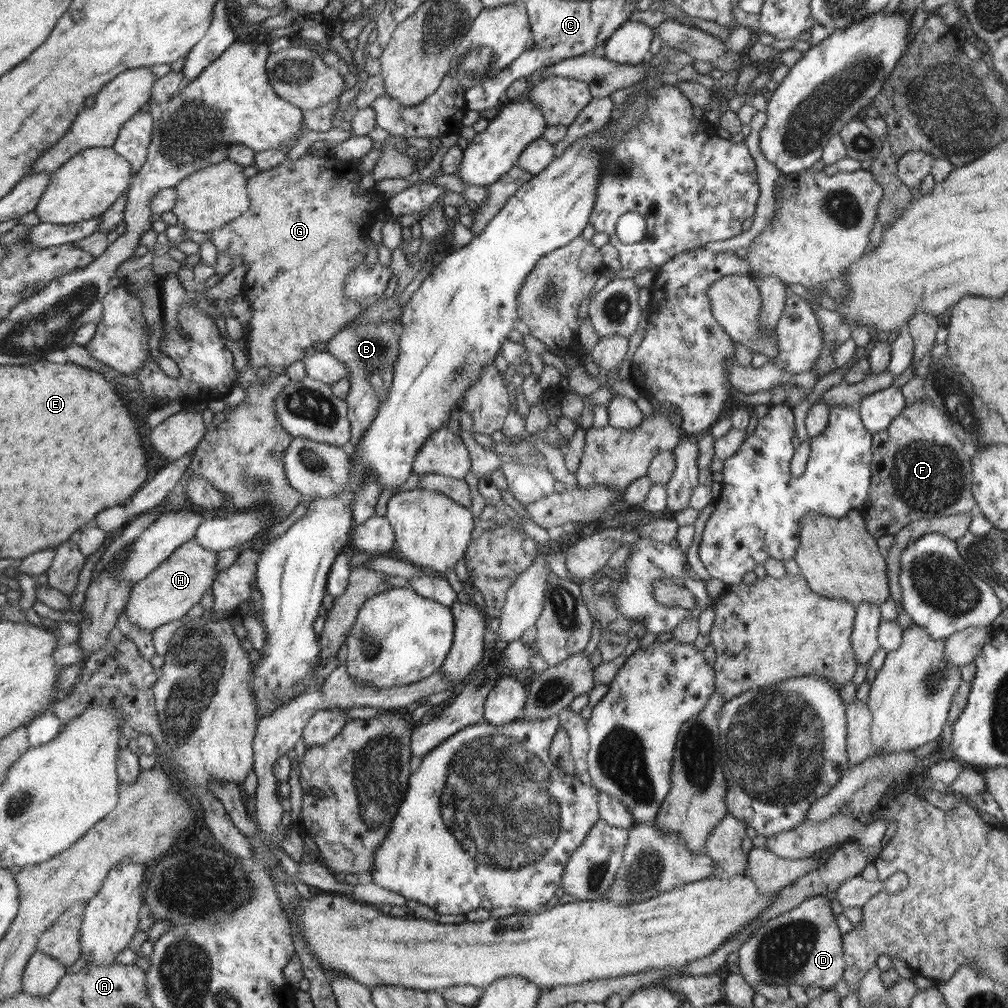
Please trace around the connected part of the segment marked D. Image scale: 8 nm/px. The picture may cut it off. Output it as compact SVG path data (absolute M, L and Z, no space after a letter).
M825 895L808 897L793 910L764 925L753 926L752 930L752 937L740 945L737 963L742 978L750 987L776 984L788 989L790 984L796 984L804 990L811 986L832 990L843 979L843 935Z

